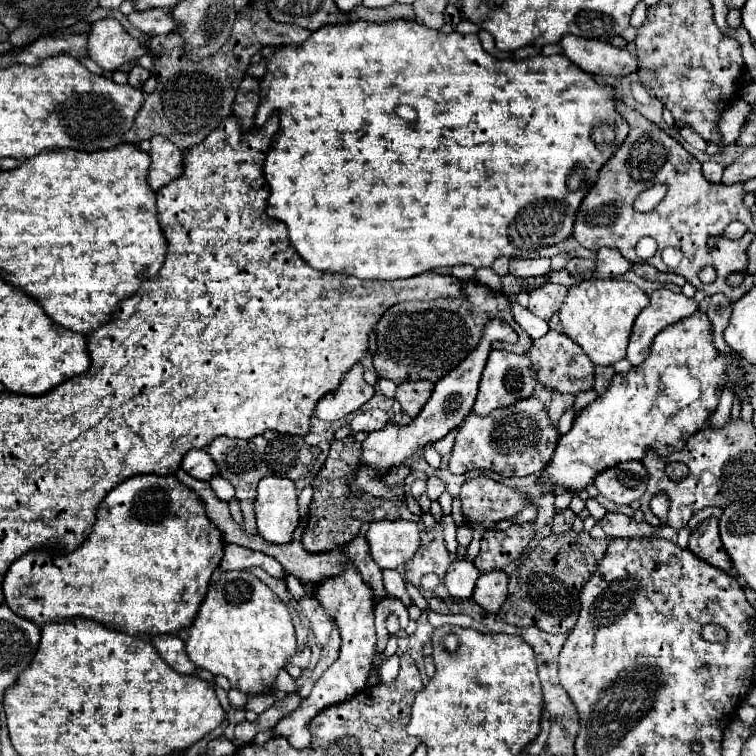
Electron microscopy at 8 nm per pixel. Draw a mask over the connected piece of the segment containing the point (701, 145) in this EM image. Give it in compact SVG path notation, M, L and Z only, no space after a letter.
M682 128L680 134L682 134L682 138L684 138L690 146L694 146L694 148L698 148L698 150L706 150L708 144L706 144L694 130L690 130L690 128Z

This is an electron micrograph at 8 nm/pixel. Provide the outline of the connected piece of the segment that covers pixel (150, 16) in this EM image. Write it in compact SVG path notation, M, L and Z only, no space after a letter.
M150 8L146 12L132 12L128 20L148 36L166 34L178 28L178 22L172 18L170 10L162 10L162 8Z

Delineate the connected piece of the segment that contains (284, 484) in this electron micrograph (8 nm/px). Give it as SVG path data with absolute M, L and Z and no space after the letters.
M268 476L258 484L254 502L256 530L272 544L292 542L292 534L300 522L296 506L296 486L288 478Z

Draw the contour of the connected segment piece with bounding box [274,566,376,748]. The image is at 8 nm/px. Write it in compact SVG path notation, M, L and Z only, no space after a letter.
M350 566L338 576L338 578L330 578L326 582L322 582L320 586L316 586L314 592L316 600L322 604L322 608L336 620L336 624L340 626L340 634L342 634L342 648L340 648L340 656L338 660L324 672L324 676L316 682L316 686L312 688L310 696L306 700L300 702L300 706L286 714L276 726L274 732L278 736L286 736L288 742L294 748L306 748L310 744L310 732L308 732L308 724L310 720L326 706L332 704L340 704L346 698L354 696L356 692L360 692L366 686L366 678L372 666L372 658L374 658L374 644L376 644L376 630L374 630L374 600L370 594L370 588L362 582L362 578L358 578L358 574L354 574L354 570L350 570Z

